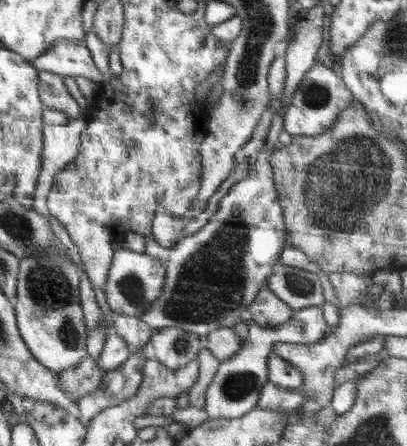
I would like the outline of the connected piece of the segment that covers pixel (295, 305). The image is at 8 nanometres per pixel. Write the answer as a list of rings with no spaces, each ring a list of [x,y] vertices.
[[[276,262],[266,287],[292,310],[325,303],[319,274]]]

